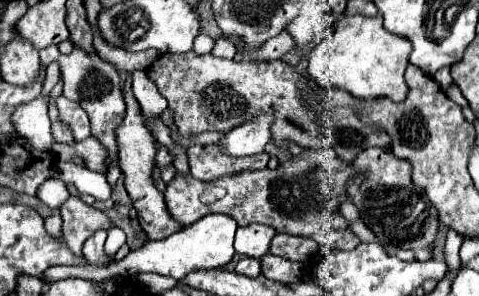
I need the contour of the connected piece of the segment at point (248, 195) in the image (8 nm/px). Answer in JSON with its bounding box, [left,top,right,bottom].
[164,149,360,237]

